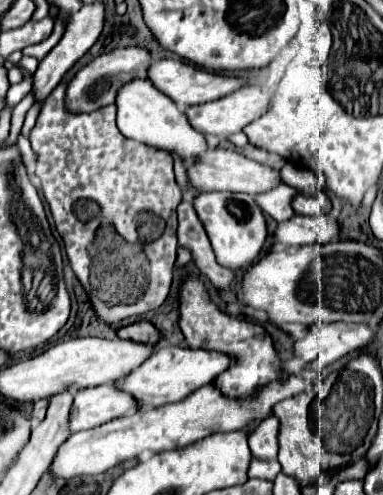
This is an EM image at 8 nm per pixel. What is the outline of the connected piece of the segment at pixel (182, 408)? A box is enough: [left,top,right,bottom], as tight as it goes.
[49,373,311,479]

